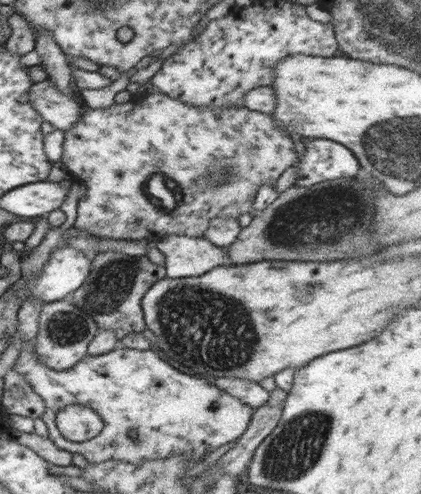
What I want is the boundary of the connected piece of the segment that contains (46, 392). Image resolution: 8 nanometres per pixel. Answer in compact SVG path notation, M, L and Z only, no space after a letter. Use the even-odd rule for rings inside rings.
M34 341L26 343L20 348L16 360L15 371L26 378L26 382L33 388L33 392L41 395L45 409L41 416L52 439L58 448L68 452L83 454L89 463L101 463L108 459L118 459L140 466L145 458L168 458L174 454L186 456L188 462L200 462L204 455L213 450L237 440L246 432L255 409L241 400L234 399L221 388L209 383L209 378L194 377L178 371L153 351L137 349L121 349L117 347L112 352L102 356L86 356L79 360L75 370L55 371L39 362L39 356L34 352ZM71 404L83 404L96 411L104 421L103 429L96 437L84 442L66 440L57 427L56 415L58 411ZM130 430L137 430L137 440L130 438Z

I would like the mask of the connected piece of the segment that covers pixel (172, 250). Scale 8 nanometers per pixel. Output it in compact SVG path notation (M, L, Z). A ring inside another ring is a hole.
M188 234L166 236L156 246L165 258L165 270L169 278L196 277L216 266L230 266L228 251L203 237Z

